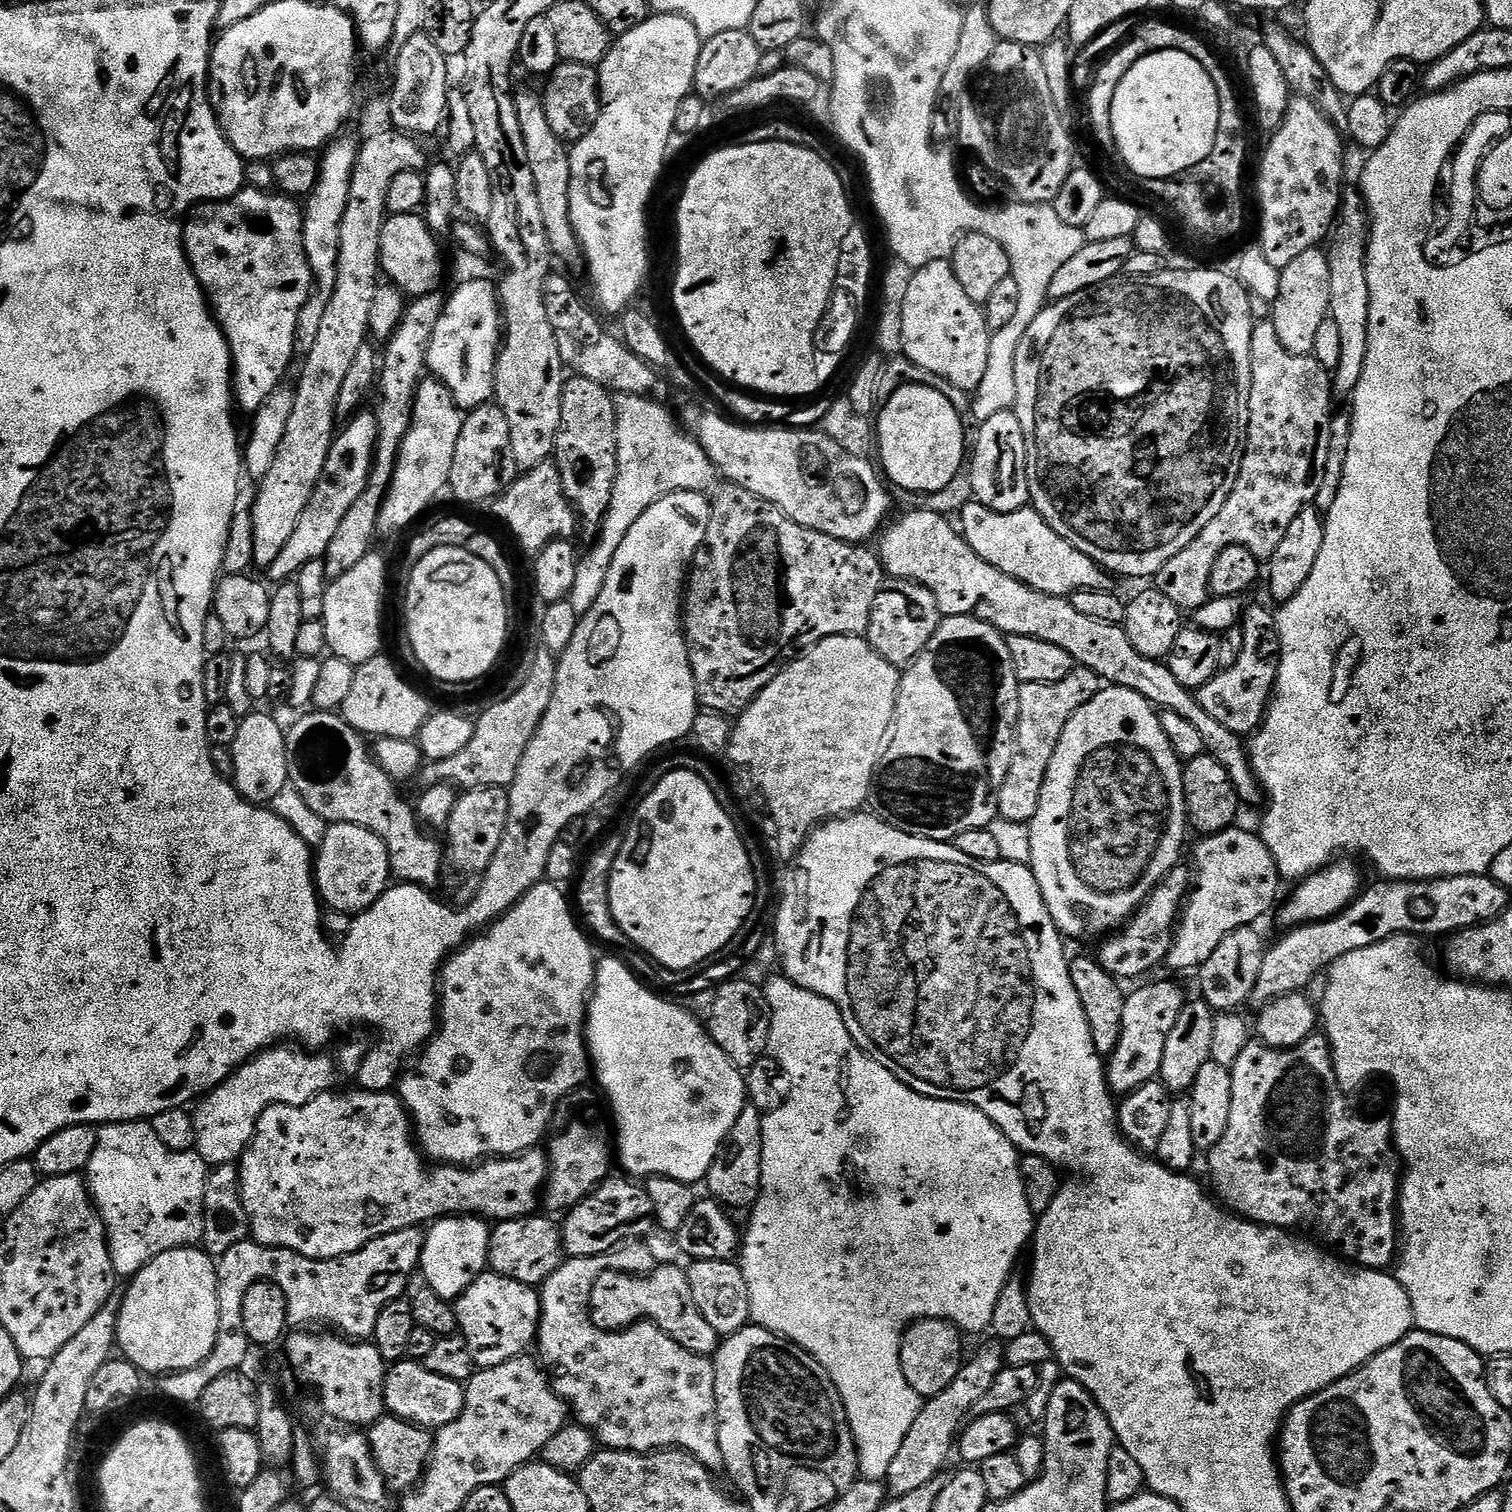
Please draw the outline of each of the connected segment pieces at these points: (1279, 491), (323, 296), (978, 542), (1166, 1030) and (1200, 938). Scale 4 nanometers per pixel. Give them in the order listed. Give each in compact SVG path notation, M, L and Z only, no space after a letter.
M1260 322L1253 327L1250 366L1252 385L1248 441L1234 490L1230 490L1230 498L1226 498L1222 510L1218 510L1218 514L1206 522L1202 534L1198 534L1198 538L1194 538L1186 550L1178 550L1178 554L1174 554L1174 558L1170 558L1170 562L1166 562L1154 577L1154 587L1166 594L1166 598L1170 598L1170 602L1177 604L1181 610L1194 610L1210 599L1210 570L1214 570L1214 562L1218 562L1218 554L1222 554L1226 546L1253 542L1259 536L1272 536L1273 541L1280 540L1286 534L1290 522L1294 522L1294 518L1298 518L1298 514L1302 514L1302 510L1315 501L1318 486L1322 486L1326 453L1330 450L1330 422L1334 415L1334 393L1329 369L1320 365L1312 355L1290 354L1290 350L1278 342L1278 330L1274 330L1271 322Z
M337 138L323 149L318 160L320 166L318 182L312 193L306 198L306 203L302 208L304 249L312 271L314 287L306 306L302 306L302 314L298 314L296 350L300 354L308 353L314 346L314 341L318 338L318 329L322 327L322 318L326 314L326 306L330 306L330 294L334 294L334 282L338 278L342 214L346 214L346 202L350 202L350 178L354 174L354 162L358 151L357 141L344 139Z
M971 502L960 512L958 519L958 531L978 554L990 566L1002 570L1002 574L1013 576L1015 580L1020 580L1028 588L1033 588L1036 592L1045 592L1047 596L1071 597L1072 593L1078 590L1106 590L1113 591L1113 577L1109 575L1100 565L1094 563L1082 550L1070 546L1066 538L1059 536L1050 526L1037 514L1035 508L1019 508L1013 512L995 512L979 502Z
M1156 980L1153 984L1143 984L1144 983L1141 983L1139 986L1136 986L1141 986L1141 988L1136 988L1133 992L1129 991L1124 997L1124 1005L1122 1006L1122 1034L1118 1038L1118 1046L1112 1051L1112 1055L1107 1057L1106 1060L1108 1087L1111 1088L1113 1093L1116 1094L1127 1094L1129 1092L1133 1092L1134 1090L1138 1090L1138 1086L1142 1086L1146 1082L1150 1082L1151 1080L1159 1077L1160 1067L1162 1066L1162 1053L1166 1051L1166 1037L1170 1034L1170 1026L1174 1026L1174 1021L1178 1019L1178 1014L1182 1014L1182 1010L1184 1009L1184 1005L1186 1003L1186 995L1184 996L1183 990L1180 989L1179 986L1172 980Z
M1233 826L1225 832L1204 836L1201 844L1192 852L1192 860L1196 863L1196 880L1194 876L1194 883L1187 893L1176 931L1172 933L1172 945L1166 961L1167 967L1172 967L1176 972L1188 972L1191 968L1192 971L1198 970L1204 965L1206 958L1214 954L1218 942L1222 942L1228 932L1255 925L1255 920L1262 919L1272 907L1277 907L1276 895L1280 892L1282 881L1274 858L1255 831L1247 832L1240 827Z

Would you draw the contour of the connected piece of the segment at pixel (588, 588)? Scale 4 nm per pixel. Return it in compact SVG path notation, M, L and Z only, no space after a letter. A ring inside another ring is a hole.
M623 394L617 395L615 401L618 470L614 494L610 494L610 506L600 523L600 532L591 541L589 548L592 549L580 556L578 574L574 574L574 586L567 599L570 606L574 606L574 614L580 617L598 602L598 594L602 594L602 586L606 586L608 567L614 562L614 554L618 554L618 546L622 546L622 538L630 534L630 526L634 526L654 502L675 492L707 493L718 480L716 468L700 443L685 431L677 417L676 421L664 409L663 403L646 396Z

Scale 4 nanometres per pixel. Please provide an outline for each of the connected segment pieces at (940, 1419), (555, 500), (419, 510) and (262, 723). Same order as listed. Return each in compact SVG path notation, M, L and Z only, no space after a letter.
M991 1339L973 1356L971 1353L970 1358L965 1359L958 1375L954 1377L954 1382L950 1382L950 1386L942 1390L942 1394L929 1396L921 1403L918 1418L914 1418L910 1425L910 1431L906 1433L906 1439L902 1441L902 1446L888 1471L886 1492L889 1497L901 1496L910 1490L919 1490L921 1486L926 1486L926 1482L941 1475L940 1471L943 1470L948 1455L951 1452L953 1455L958 1433L966 1418L973 1415L978 1398L982 1398L982 1394L986 1394L986 1390L994 1386L994 1378L998 1378L998 1374L1006 1367L1005 1345L999 1339Z
M555 459L542 462L542 466L534 466L534 470L517 475L515 482L499 497L499 504L505 526L512 531L517 546L528 558L536 557L543 548L550 546L550 542L572 540L577 535L578 517L562 490L562 478L558 474Z
M425 378L420 381L410 430L400 447L394 478L382 502L378 518L381 537L396 536L403 528L410 527L435 502L436 495L448 488L450 466L454 466L454 446L458 446L464 418L465 413L452 401L452 391L441 380Z
M260 710L253 711L251 716L243 717L238 726L238 738L232 743L234 774L232 780L241 796L250 804L257 806L271 805L278 790L289 787L288 759L286 758L285 729L272 716Z

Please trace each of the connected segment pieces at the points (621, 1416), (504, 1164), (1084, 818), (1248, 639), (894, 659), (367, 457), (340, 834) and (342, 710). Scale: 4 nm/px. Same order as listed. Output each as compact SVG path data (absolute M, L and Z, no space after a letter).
M625 1242L618 1248L606 1254L598 1254L590 1258L578 1258L577 1256L567 1257L558 1266L558 1270L554 1270L554 1274L550 1274L550 1278L546 1278L543 1284L539 1285L540 1293L540 1325L536 1331L535 1347L540 1348L538 1351L539 1359L542 1361L543 1367L550 1373L553 1390L570 1405L571 1415L574 1417L575 1423L581 1424L583 1428L591 1430L597 1441L605 1449L615 1450L617 1452L655 1452L657 1450L683 1450L689 1452L695 1460L702 1462L710 1470L723 1469L724 1459L722 1458L722 1446L718 1446L718 1426L716 1425L716 1366L715 1363L707 1356L699 1356L690 1350L686 1350L682 1346L678 1346L678 1342L674 1342L674 1338L670 1338L657 1324L647 1322L637 1322L631 1328L625 1328L619 1332L603 1332L598 1326L594 1326L592 1314L590 1311L590 1301L592 1299L592 1291L594 1290L594 1282L603 1272L631 1272L633 1274L647 1274L657 1267L658 1259L647 1248L644 1242Z
M329 1090L318 1094L309 1104L302 1106L286 1106L275 1104L270 1106L258 1118L258 1126L248 1149L238 1161L240 1170L240 1197L242 1206L248 1215L248 1227L251 1239L257 1244L265 1244L271 1248L289 1248L306 1258L315 1260L329 1260L346 1254L354 1254L362 1250L374 1238L382 1238L386 1234L394 1234L398 1230L415 1228L435 1222L446 1216L457 1214L471 1214L479 1216L488 1222L499 1222L502 1220L517 1220L523 1216L533 1215L537 1211L542 1200L545 1184L548 1182L548 1153L543 1147L528 1148L518 1156L502 1156L481 1160L480 1163L471 1166L457 1166L455 1164L442 1164L433 1167L433 1172L427 1168L425 1157L422 1155L415 1139L414 1125L409 1117L408 1109L400 1100L395 1091L366 1092L336 1092Z
M1115 686L1104 687L1094 699L1086 702L1086 706L1082 706L1082 710L1074 714L1074 718L1070 718L1070 722L1066 722L1066 730L1062 730L1058 750L1054 750L1054 758L1050 758L1050 770L1046 770L1042 798L1038 802L1038 814L1034 814L1030 825L1030 858L1032 859L1030 867L1038 882L1038 890L1042 890L1042 898L1050 910L1050 918L1054 918L1061 937L1069 941L1070 939L1092 940L1095 936L1104 938L1115 933L1148 899L1148 895L1152 893L1158 881L1181 863L1180 847L1184 844L1184 828L1186 829L1187 824L1188 813L1184 811L1182 761L1174 754L1170 746L1170 738L1166 738L1162 730L1157 709L1153 708L1146 698L1142 698L1142 694L1134 694L1134 690Z
M1249 607L1242 617L1244 645L1233 668L1225 667L1216 677L1196 692L1196 701L1210 714L1210 718L1222 722L1226 730L1241 738L1248 738L1264 722L1268 706L1276 690L1280 669L1280 635L1276 632L1276 618L1264 608Z
M892 580L881 588L878 598L874 598L866 639L878 655L886 658L886 662L890 662L897 670L903 670L915 662L918 654L922 654L941 619L938 602L930 590L909 580Z
M357 411L345 423L349 424L337 431L326 458L326 466L322 470L322 478L314 486L314 494L310 494L310 502L306 502L306 510L302 510L302 518L298 518L298 526L294 526L290 542L286 542L282 554L278 554L278 558L274 558L274 562L266 569L269 581L291 581L295 577L292 575L302 571L307 564L312 564L315 560L316 563L323 561L326 546L330 546L338 525L342 523L342 518L346 518L346 510L350 510L358 494L366 490L376 445L376 417L371 411L364 411Z
M329 824L322 842L314 852L314 883L319 896L325 905L329 904L332 912L359 914L365 912L372 903L390 886L392 867L386 846L378 834L353 824Z
M381 654L357 667L352 689L350 689L346 702L342 702L342 706L338 710L339 715L343 716L353 730L359 732L365 738L406 738L407 740L416 740L420 735L422 726L428 721L430 715L428 700L414 685L407 684L404 681L403 674L387 660L386 656Z

